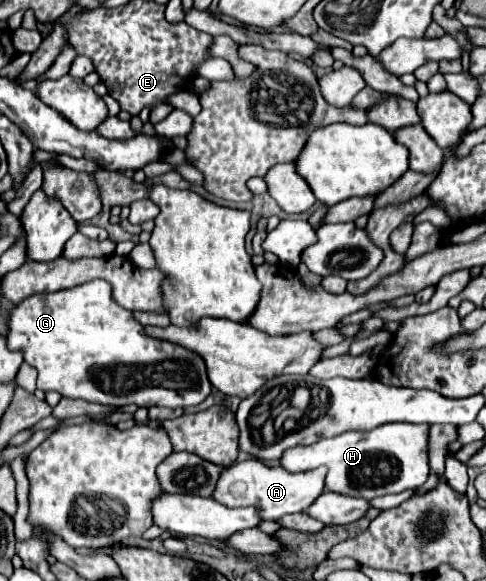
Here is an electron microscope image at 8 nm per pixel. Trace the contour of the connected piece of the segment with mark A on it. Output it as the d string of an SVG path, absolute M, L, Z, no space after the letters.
M251 457L221 471L221 479L217 481L213 497L225 507L257 507L257 511L261 511L261 519L279 521L283 515L305 511L321 495L325 473L325 467L289 473L281 467L269 467L263 461Z

